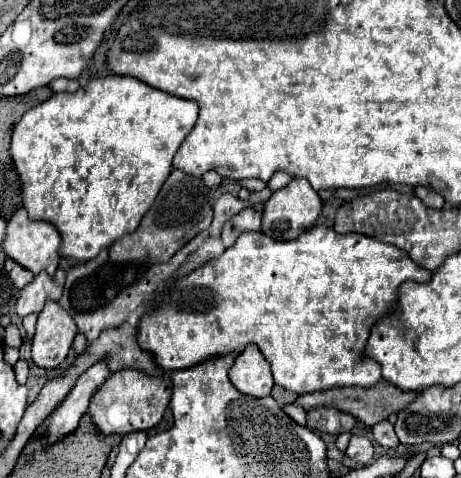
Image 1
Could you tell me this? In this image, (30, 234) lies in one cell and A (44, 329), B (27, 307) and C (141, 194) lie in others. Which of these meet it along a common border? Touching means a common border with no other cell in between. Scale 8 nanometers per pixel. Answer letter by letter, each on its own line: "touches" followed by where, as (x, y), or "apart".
A: apart
B: touches (46, 273)
C: touches (50, 224)

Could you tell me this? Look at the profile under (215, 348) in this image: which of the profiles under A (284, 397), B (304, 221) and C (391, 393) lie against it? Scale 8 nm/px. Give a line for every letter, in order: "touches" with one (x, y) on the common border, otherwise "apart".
A: touches (286, 388)
B: touches (287, 239)
C: touches (340, 386)

